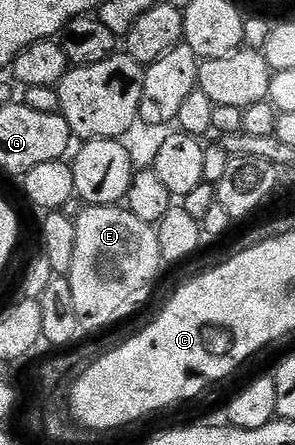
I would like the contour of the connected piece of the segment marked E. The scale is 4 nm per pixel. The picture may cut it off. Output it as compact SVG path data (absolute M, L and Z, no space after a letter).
M84 205L82 209L74 215L77 245L66 277L73 288L80 327L84 331L103 330L125 321L150 300L159 269L164 269L165 263L158 229L145 220L137 220L126 205Z

